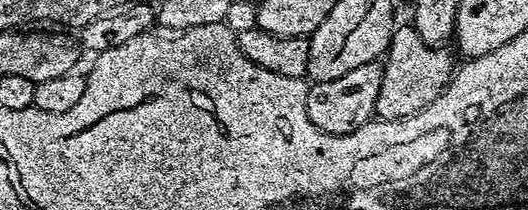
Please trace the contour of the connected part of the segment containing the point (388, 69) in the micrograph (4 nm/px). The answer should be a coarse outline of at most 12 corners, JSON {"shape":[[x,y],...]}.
{"shape":[[396,26],[380,119],[409,117],[447,88],[451,55]]}

